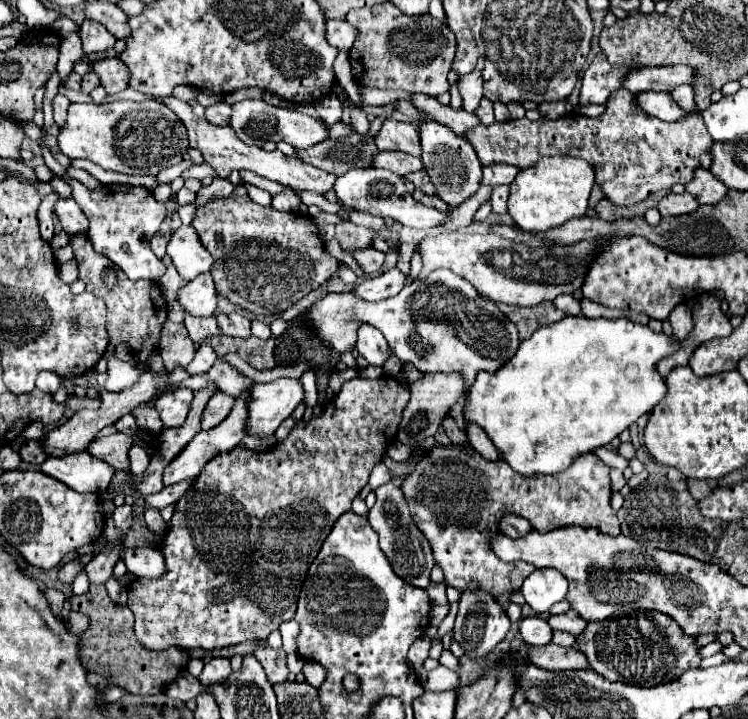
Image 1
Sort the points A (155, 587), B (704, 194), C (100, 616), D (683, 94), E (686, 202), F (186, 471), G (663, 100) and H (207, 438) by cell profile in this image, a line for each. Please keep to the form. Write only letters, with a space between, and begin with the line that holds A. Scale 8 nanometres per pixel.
A
B
C
D
E
F H
G

